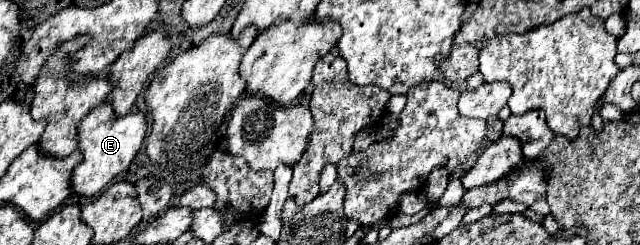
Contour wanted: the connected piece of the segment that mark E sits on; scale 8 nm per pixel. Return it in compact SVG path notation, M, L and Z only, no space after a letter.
M103 100L99 106L95 106L79 124L79 152L83 154L83 162L73 170L73 178L71 178L71 188L75 194L79 196L95 196L99 192L103 192L103 188L119 174L119 172L125 172L129 168L129 164L133 162L135 154L139 152L141 144L143 144L143 138L147 134L147 116L145 112L129 112L125 114L123 118L115 116L113 112L113 106L109 100Z

